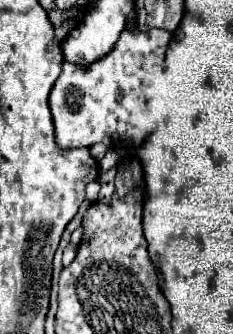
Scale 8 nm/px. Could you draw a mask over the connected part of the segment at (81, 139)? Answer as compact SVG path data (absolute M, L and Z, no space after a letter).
M152 28L148 32L124 30L112 52L104 58L80 66L64 62L58 80L50 92L50 110L60 148L90 148L102 142L108 148L136 148L154 130L148 114L148 94L152 82L164 72L164 52L172 34Z

